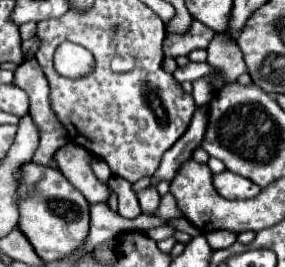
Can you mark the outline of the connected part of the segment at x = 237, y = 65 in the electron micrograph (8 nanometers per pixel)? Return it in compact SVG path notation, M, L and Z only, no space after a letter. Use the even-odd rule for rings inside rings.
M216 33L214 39L208 45L208 63L216 69L222 71L222 75L226 75L226 79L238 79L242 73L246 73L246 63L244 59L234 53L240 51L236 41L230 35L224 33Z

